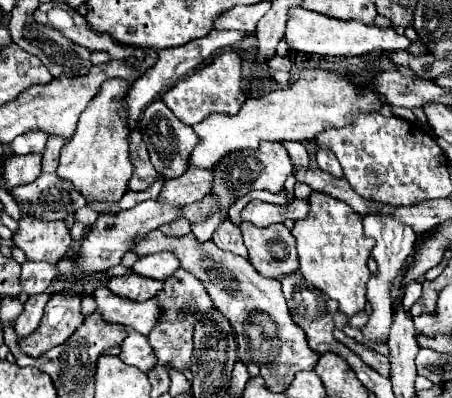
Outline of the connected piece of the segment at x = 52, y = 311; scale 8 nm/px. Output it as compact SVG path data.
M68 290L62 294L56 294L50 298L44 310L44 318L36 332L28 338L20 338L20 348L32 356L38 358L40 354L48 352L54 346L60 346L66 342L66 338L76 332L76 328L84 322L82 308L80 308L80 292Z

